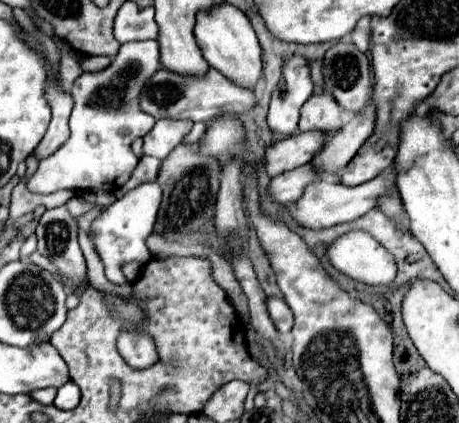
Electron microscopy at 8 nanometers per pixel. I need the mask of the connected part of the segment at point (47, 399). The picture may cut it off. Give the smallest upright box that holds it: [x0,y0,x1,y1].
[30,387,56,405]

